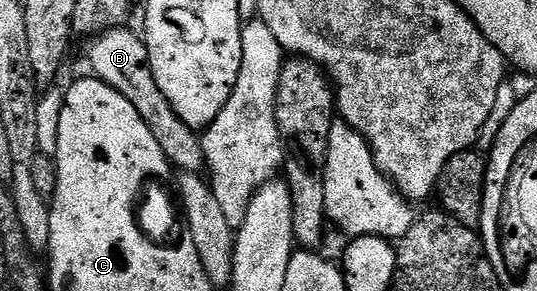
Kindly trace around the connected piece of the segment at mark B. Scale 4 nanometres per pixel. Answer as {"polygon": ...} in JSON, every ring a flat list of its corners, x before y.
{"polygon":[[127,26,115,27,109,31,101,31,91,40,88,47,88,63,92,66,91,74,106,85,110,85,134,109,138,109,138,117,150,125,150,133,162,145,162,153,166,153,169,163,180,173,200,173,205,170,204,145,201,136,174,113,170,101,158,89,158,81,154,81,154,73,150,69,148,47,139,34,128,31]]}

